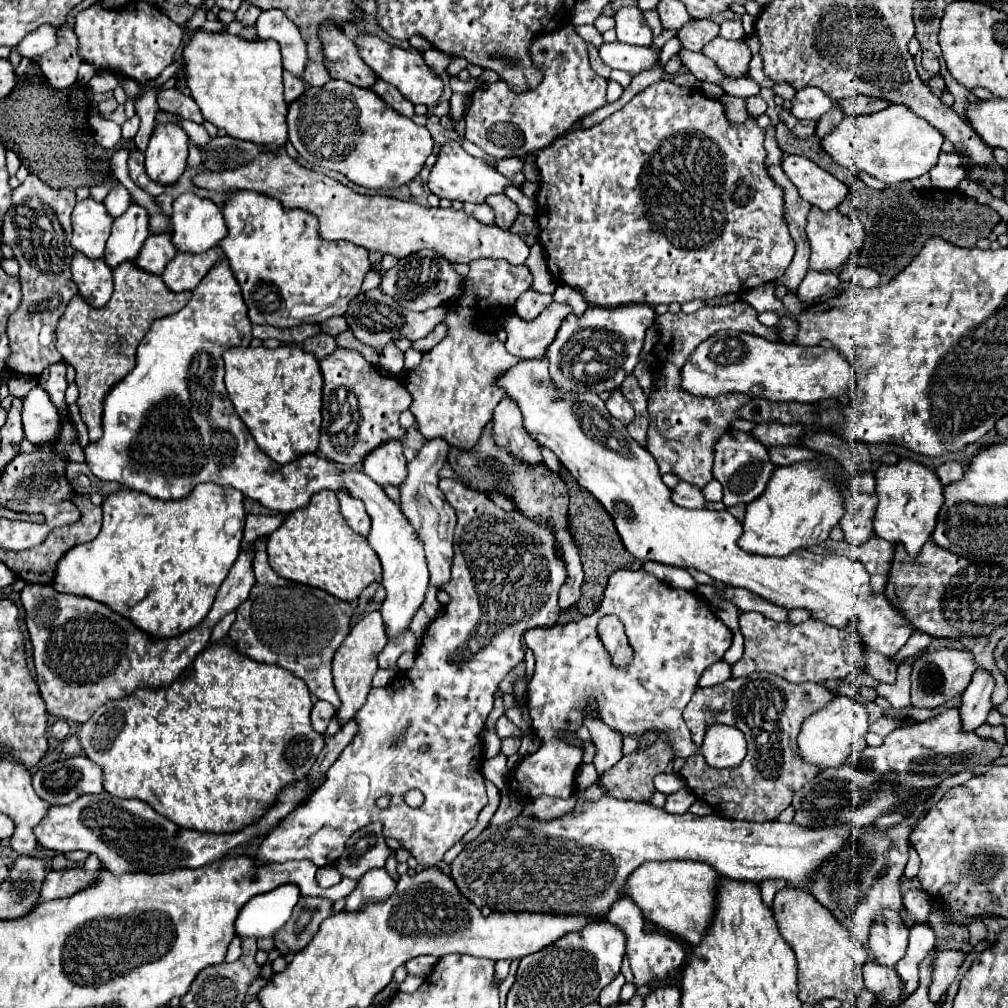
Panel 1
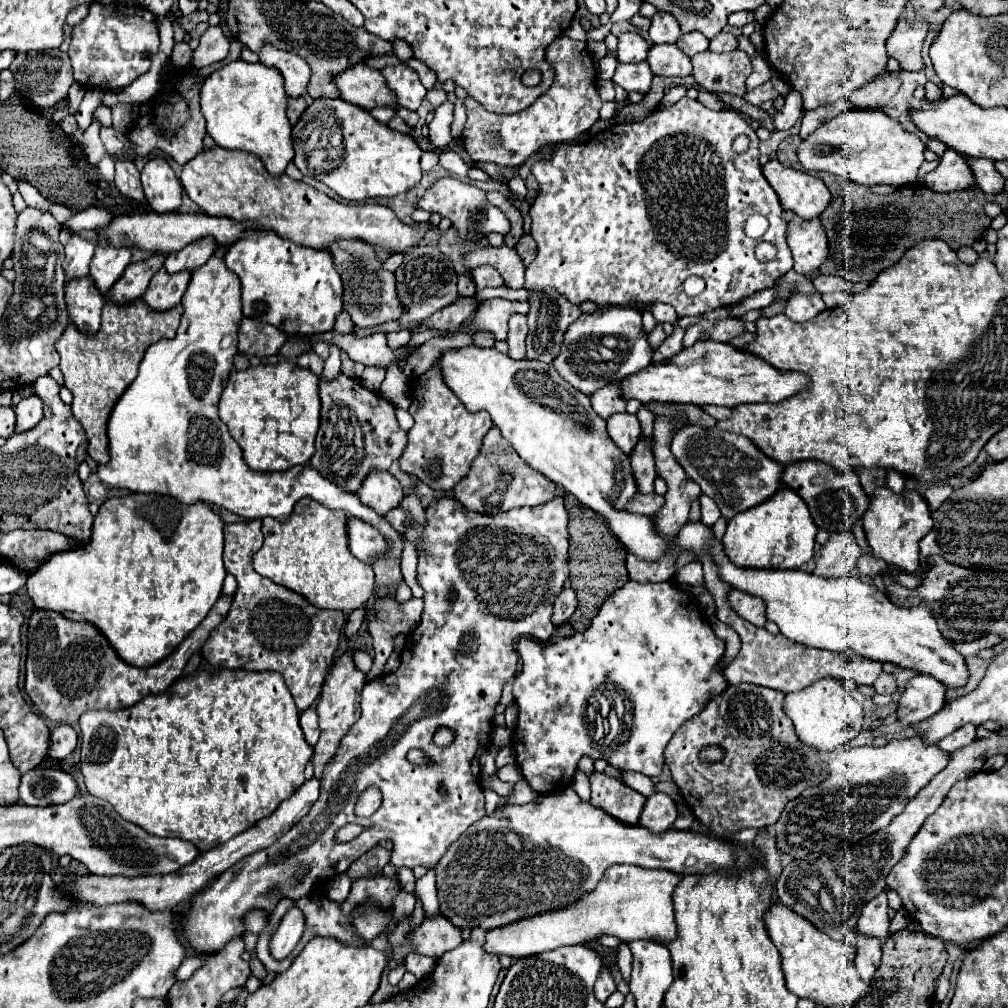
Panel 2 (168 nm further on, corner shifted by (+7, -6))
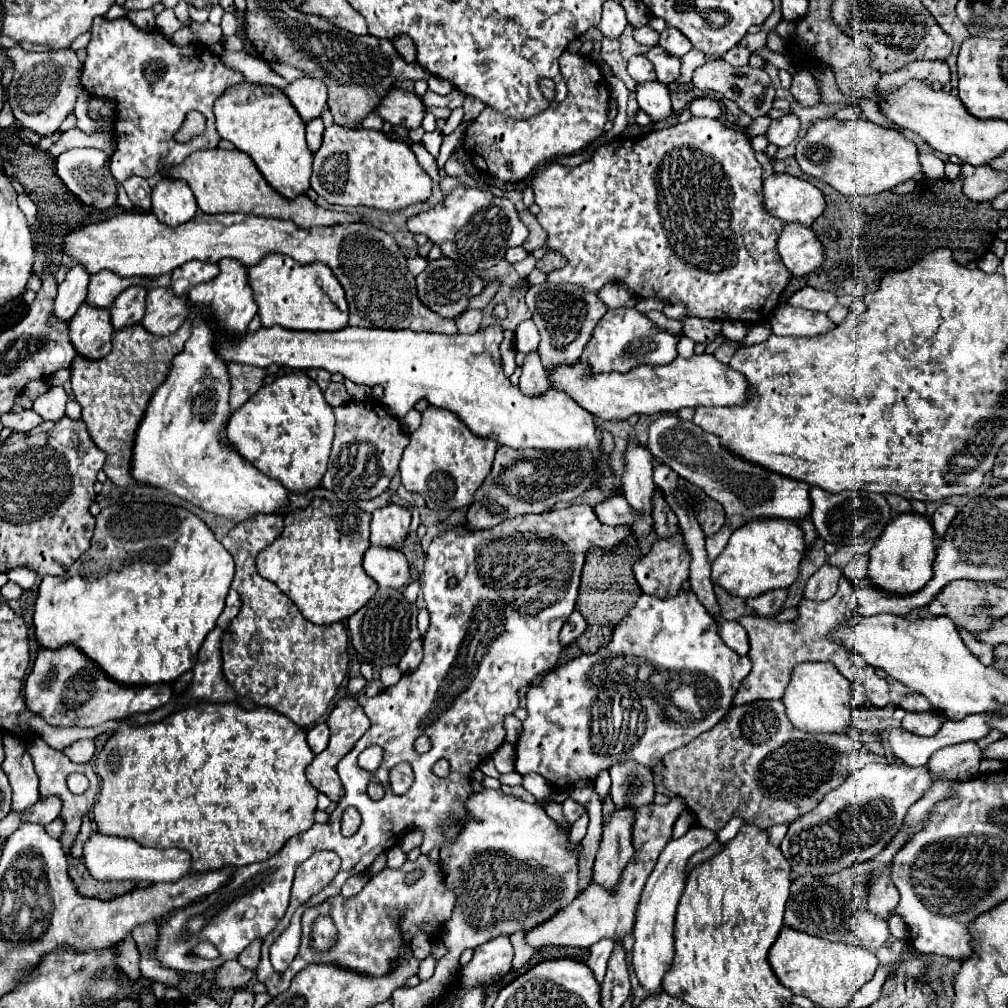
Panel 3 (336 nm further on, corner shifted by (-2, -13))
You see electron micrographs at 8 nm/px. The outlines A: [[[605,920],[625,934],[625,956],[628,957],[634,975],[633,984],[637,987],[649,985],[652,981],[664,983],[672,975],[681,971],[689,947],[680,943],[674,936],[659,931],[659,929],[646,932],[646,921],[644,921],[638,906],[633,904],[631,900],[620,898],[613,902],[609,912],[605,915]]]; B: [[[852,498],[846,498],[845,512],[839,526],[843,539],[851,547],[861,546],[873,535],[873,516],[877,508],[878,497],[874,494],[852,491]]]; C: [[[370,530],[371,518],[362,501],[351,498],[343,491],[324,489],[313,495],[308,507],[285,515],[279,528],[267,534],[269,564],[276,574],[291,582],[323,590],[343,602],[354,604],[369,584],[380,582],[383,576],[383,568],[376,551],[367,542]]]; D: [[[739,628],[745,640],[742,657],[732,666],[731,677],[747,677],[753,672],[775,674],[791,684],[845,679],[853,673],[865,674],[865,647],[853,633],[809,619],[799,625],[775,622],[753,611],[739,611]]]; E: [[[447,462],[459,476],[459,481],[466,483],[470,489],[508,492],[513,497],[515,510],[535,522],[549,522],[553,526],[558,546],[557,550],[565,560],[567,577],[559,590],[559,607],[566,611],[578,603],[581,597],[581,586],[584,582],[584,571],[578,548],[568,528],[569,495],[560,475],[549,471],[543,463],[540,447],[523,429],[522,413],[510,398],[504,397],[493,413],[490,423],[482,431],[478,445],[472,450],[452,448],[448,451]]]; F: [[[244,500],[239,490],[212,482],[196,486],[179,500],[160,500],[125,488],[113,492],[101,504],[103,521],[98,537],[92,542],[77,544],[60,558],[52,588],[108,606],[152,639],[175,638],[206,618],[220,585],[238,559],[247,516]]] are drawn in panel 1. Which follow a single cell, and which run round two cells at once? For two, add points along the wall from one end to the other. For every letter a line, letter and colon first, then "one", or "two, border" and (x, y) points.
A: one
B: one
C: two, border (337, 492), (336, 496), (341, 516), (356, 533), (366, 538)
D: one
E: two, border (492, 421), (490, 434), (496, 445), (528, 467), (542, 464)
F: one

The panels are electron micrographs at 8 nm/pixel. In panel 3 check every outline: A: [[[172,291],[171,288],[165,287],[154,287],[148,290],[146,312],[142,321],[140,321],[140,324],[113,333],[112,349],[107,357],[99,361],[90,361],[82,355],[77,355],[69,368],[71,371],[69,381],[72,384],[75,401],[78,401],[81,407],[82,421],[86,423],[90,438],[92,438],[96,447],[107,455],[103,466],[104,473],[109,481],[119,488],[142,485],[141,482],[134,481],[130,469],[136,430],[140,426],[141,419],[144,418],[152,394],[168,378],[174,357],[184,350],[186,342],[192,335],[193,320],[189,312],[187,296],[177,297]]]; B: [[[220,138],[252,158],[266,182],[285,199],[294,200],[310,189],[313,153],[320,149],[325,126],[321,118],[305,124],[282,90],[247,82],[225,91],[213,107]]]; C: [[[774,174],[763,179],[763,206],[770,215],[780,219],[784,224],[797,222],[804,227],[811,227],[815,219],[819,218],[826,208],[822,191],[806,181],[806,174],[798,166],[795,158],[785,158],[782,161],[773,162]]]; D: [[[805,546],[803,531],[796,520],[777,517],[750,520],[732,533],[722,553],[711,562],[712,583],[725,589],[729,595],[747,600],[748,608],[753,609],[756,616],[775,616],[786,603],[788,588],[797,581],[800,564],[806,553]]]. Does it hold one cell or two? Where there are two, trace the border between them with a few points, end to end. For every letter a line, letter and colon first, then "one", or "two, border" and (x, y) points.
A: two, border (190, 317), (187, 317), (174, 332), (164, 336), (155, 336), (140, 324)
B: two, border (306, 124), (304, 136), (307, 147), (312, 153)
C: two, border (774, 172), (788, 172), (804, 180)
D: two, border (787, 588), (774, 588), (758, 596), (750, 597), (747, 600)

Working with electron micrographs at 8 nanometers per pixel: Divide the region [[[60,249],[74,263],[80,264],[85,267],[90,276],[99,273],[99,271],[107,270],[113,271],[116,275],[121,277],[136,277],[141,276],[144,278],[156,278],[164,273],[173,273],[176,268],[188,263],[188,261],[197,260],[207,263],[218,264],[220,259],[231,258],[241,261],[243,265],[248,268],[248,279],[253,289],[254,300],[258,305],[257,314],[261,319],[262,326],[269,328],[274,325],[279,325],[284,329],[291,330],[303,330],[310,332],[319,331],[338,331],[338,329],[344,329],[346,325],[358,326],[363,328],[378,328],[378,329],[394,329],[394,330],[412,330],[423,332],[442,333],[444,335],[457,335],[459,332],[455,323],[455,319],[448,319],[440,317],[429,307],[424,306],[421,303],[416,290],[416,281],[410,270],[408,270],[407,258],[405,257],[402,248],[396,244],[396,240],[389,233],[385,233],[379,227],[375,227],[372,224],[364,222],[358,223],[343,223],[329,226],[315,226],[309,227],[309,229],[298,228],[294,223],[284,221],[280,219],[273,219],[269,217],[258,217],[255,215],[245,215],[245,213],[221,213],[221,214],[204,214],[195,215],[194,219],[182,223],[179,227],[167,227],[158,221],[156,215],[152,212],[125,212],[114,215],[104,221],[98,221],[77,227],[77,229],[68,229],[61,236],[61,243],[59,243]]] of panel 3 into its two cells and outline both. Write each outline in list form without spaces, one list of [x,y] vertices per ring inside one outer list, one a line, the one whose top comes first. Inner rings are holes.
[[[125,212],[114,215],[104,221],[98,221],[68,229],[61,236],[60,249],[74,263],[85,267],[90,276],[99,271],[113,271],[121,277],[156,278],[164,273],[173,273],[176,268],[197,260],[218,264],[220,259],[231,258],[241,261],[247,268],[254,267],[259,261],[270,254],[280,253],[300,265],[322,263],[330,267],[333,275],[340,282],[345,291],[346,301],[349,306],[348,325],[363,328],[412,330],[423,332],[442,333],[444,335],[457,335],[459,332],[455,319],[440,317],[429,307],[421,303],[416,290],[416,281],[408,270],[407,258],[402,248],[389,233],[379,227],[364,222],[343,223],[329,226],[315,226],[309,229],[298,228],[294,223],[269,217],[245,215],[245,213],[221,213],[195,215],[194,219],[182,223],[179,227],[167,227],[158,221],[152,212]]]
[[[270,254],[248,268],[248,279],[263,327],[279,325],[284,329],[319,332],[338,331],[348,325],[349,306],[345,291],[328,265],[300,265],[292,257]]]

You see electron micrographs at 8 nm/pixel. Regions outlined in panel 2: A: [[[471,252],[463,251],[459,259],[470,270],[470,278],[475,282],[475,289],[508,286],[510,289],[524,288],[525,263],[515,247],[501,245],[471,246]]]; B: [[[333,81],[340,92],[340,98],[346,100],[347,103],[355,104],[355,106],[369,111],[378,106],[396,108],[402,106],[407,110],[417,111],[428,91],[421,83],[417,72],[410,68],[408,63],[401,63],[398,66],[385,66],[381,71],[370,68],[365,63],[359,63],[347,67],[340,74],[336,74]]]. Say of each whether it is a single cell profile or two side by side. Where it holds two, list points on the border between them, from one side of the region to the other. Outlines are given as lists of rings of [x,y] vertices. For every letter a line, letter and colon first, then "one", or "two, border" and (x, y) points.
A: two, border (470, 271), (478, 265), (489, 264), (498, 272), (507, 285)
B: two, border (380, 71), (386, 87), (393, 94), (398, 105)

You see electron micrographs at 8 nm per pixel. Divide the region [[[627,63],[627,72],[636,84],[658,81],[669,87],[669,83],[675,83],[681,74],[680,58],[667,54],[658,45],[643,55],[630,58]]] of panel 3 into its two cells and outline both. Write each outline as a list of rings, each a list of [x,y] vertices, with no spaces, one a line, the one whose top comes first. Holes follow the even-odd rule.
[[[658,45],[645,52],[645,56],[654,66],[658,82],[669,87],[669,83],[675,83],[679,79],[681,74],[679,57],[667,54],[665,49]]]
[[[645,54],[630,58],[627,63],[627,72],[632,77],[632,80],[636,81],[636,84],[657,81],[654,66],[646,59]]]

